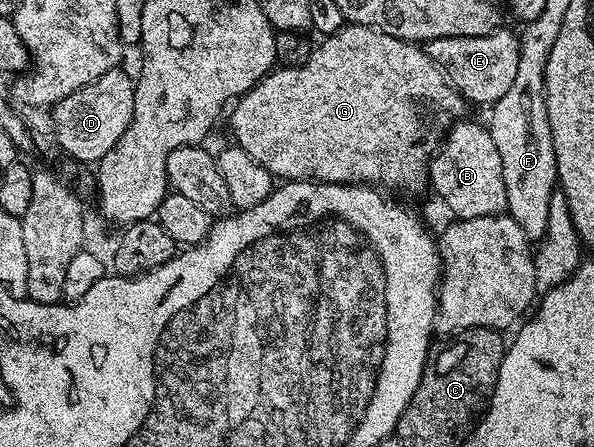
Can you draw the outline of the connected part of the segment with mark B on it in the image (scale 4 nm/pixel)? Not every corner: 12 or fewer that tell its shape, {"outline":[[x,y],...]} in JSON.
{"outline":[[457,121],[428,164],[456,219],[506,208],[487,126]]}

